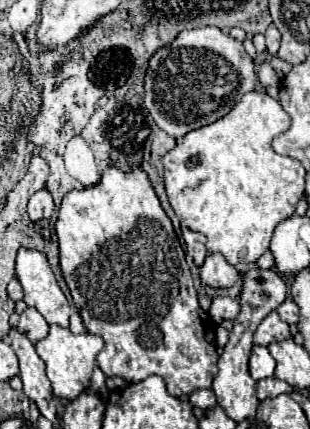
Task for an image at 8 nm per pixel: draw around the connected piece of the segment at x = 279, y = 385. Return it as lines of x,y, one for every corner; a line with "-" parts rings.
270,377
270,379
262,379
258,381
258,399
264,401
268,397
278,397
282,393
290,393
292,387
286,383
286,381
280,381
276,377

